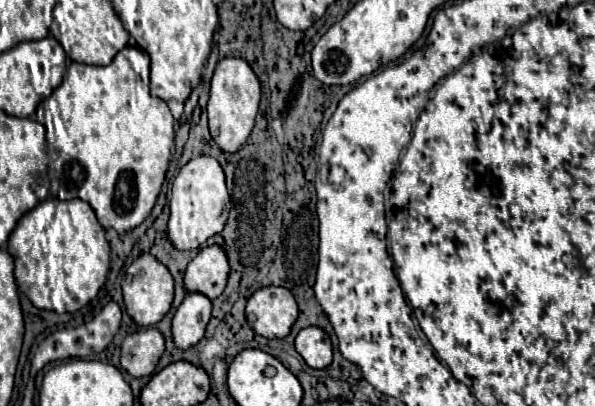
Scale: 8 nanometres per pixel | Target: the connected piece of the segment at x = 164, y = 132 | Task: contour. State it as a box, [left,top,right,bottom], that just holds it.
[33,46,175,233]

